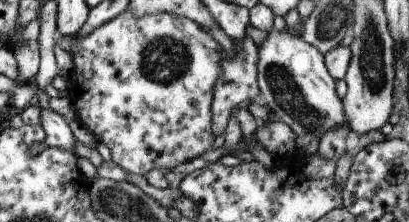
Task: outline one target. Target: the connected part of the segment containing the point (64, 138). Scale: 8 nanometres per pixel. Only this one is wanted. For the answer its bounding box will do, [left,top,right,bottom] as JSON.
[40,108,75,154]

